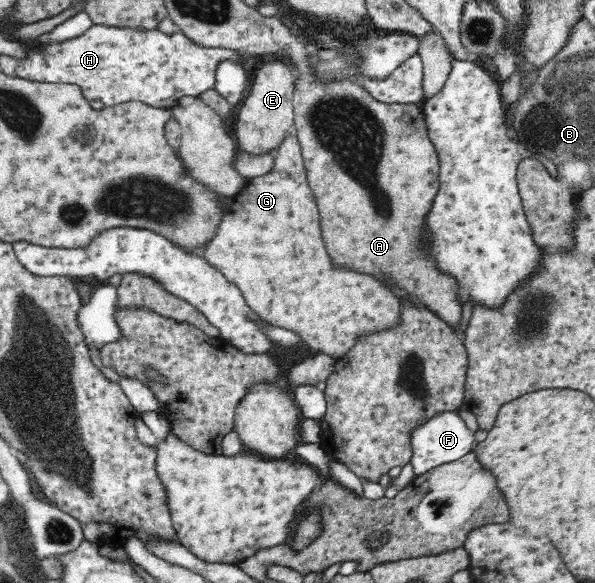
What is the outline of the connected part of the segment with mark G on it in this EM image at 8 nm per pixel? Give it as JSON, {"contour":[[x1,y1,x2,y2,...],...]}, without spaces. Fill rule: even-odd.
{"contour":[[295,131,283,140,274,165,271,174,249,179,233,197,230,210,203,248,205,260,243,291,247,303,263,319,296,332,318,354,343,357,365,338,399,330,405,324,401,306,380,288,373,275,332,270,320,235,318,208,308,183,302,147]]}

